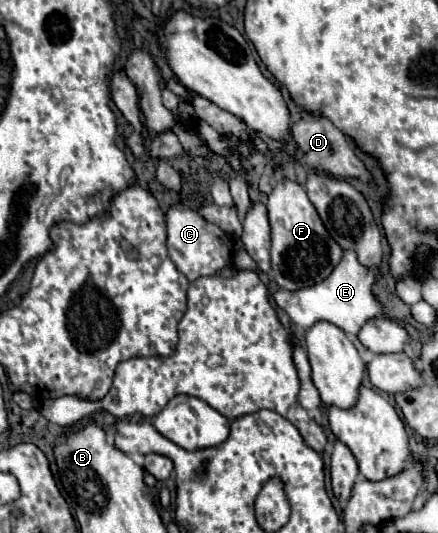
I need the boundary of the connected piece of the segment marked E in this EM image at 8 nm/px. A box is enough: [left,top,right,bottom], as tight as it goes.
[274,251,384,333]

